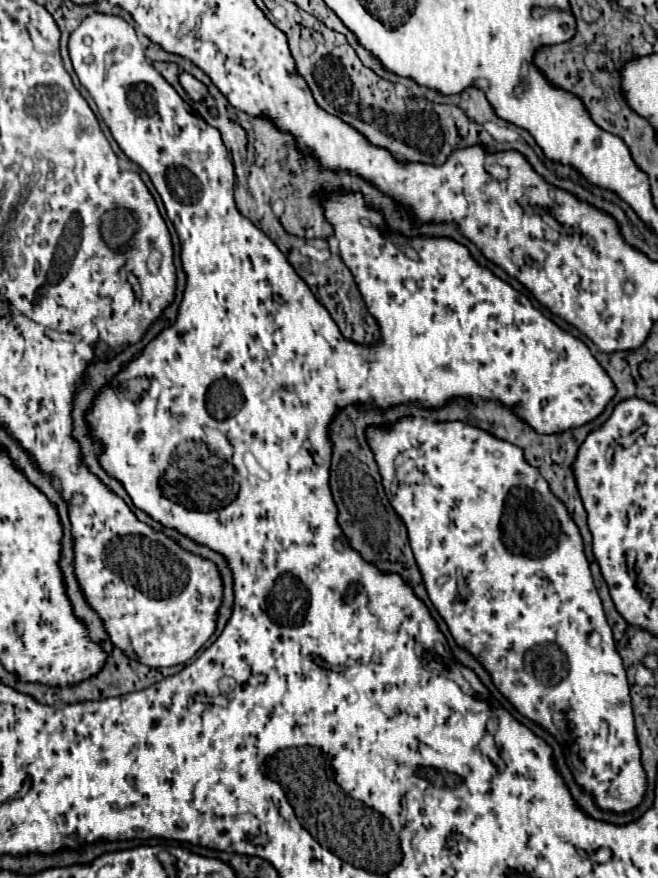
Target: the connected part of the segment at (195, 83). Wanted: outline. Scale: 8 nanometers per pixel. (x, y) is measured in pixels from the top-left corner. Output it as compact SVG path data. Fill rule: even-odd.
M180 71L178 79L180 79L182 89L190 95L190 99L192 99L192 101L202 101L202 99L206 99L206 97L208 97L208 87L206 87L202 81L198 81L196 77L188 75L186 71Z

